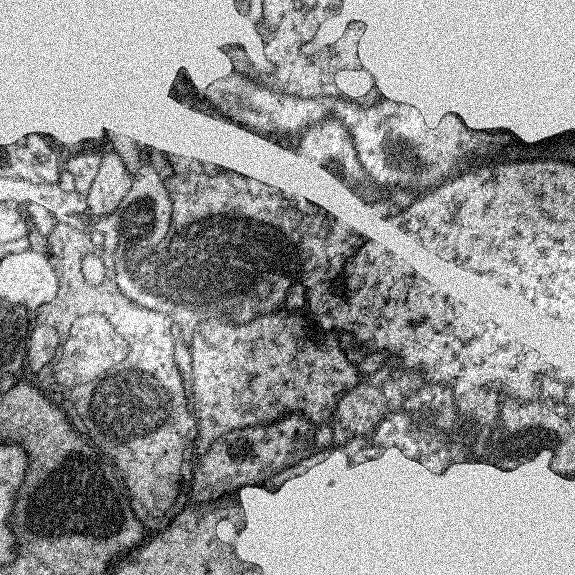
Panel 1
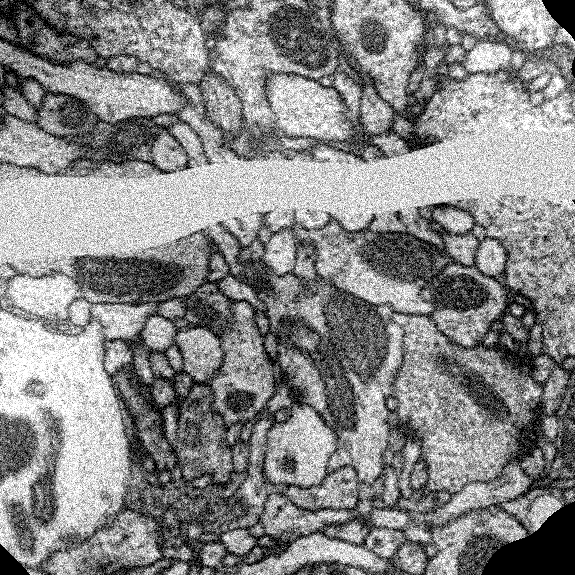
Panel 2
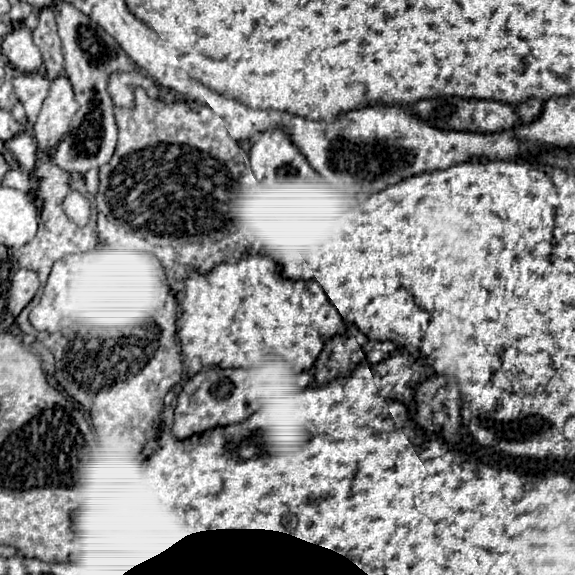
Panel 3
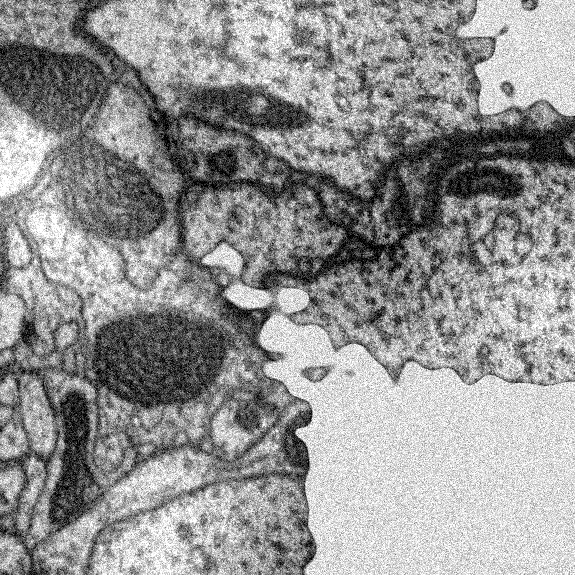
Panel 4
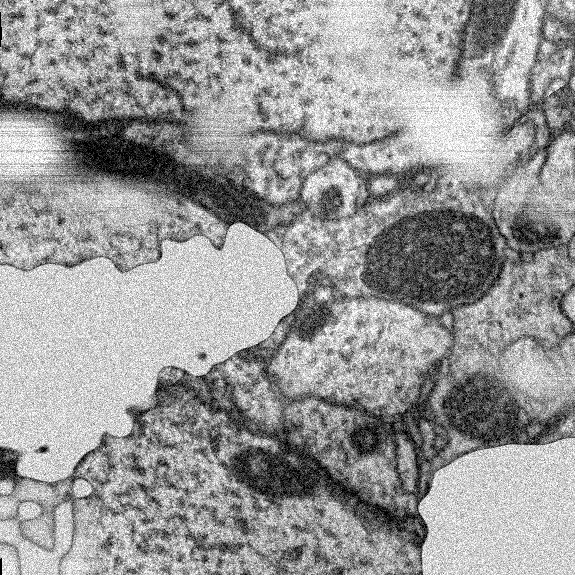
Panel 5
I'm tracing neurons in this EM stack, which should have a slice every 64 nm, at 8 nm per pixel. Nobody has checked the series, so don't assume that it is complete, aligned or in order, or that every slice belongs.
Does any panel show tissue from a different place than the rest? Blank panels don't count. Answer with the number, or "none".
2

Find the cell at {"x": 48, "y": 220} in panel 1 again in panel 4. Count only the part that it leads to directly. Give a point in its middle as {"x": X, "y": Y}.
{"x": 5, "y": 392}

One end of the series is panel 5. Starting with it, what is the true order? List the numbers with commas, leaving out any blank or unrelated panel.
5, 1, 3, 4

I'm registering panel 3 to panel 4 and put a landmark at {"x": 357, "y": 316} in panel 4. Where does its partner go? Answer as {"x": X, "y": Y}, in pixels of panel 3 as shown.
{"x": 388, "y": 284}

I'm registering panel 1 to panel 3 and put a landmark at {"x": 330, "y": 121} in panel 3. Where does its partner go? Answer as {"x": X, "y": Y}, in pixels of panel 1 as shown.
{"x": 380, "y": 110}

